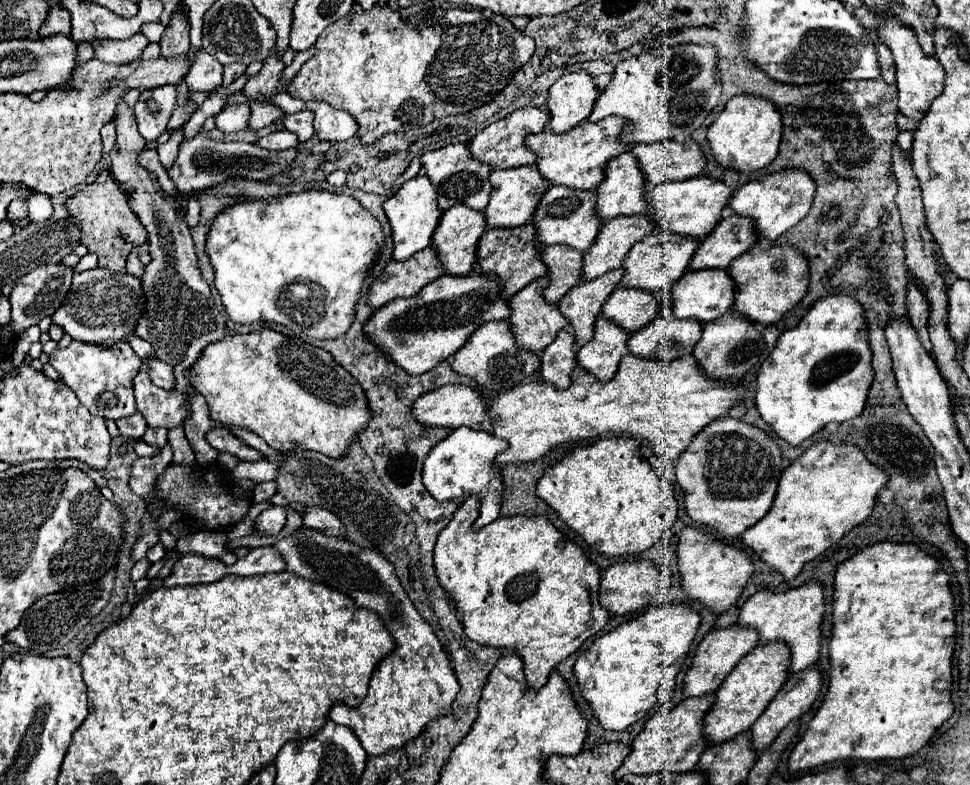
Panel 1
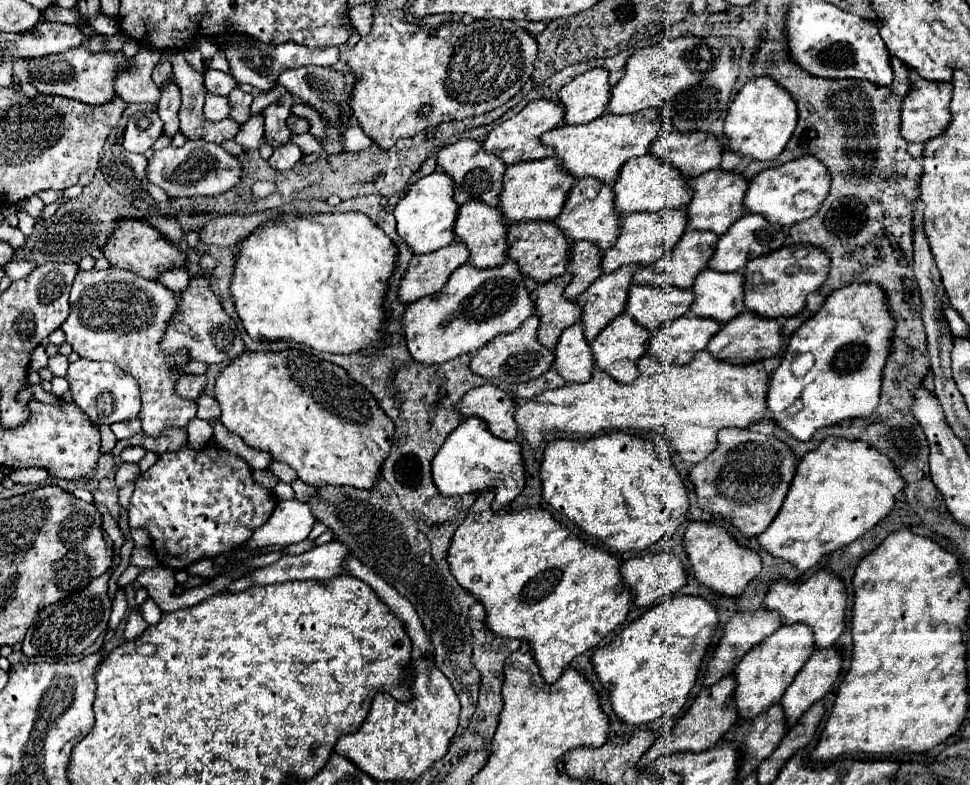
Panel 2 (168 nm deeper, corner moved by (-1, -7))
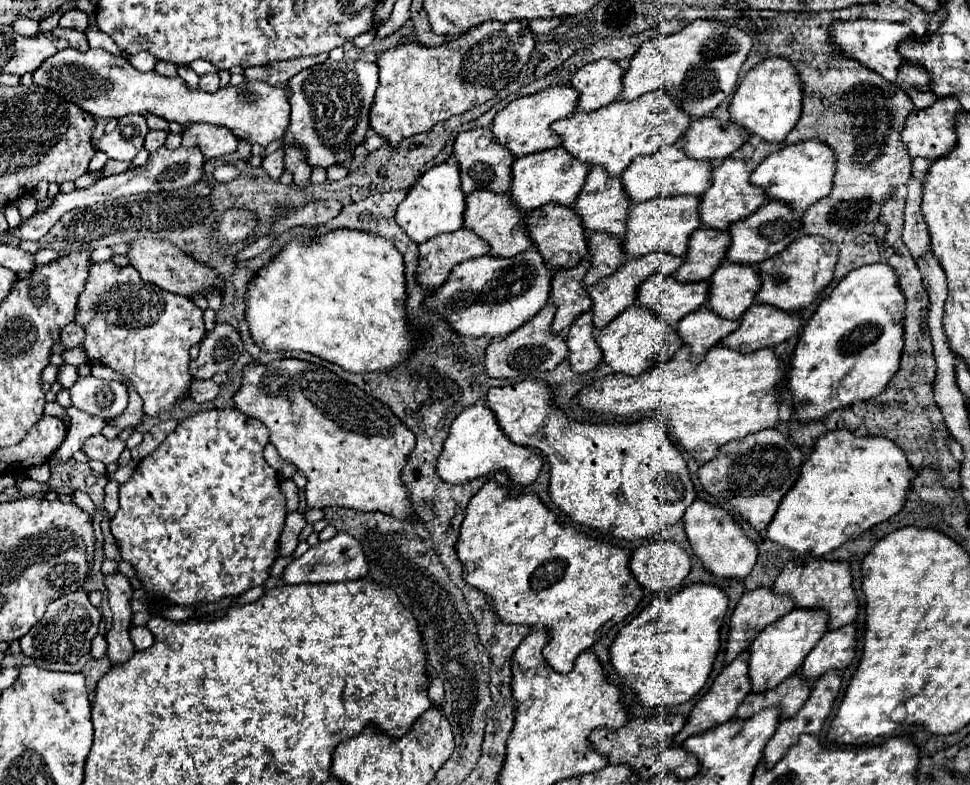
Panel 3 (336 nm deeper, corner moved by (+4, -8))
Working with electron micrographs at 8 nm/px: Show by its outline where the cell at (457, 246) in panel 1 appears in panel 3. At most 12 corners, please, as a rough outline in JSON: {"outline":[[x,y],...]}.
{"outline":[[509,192],[467,196],[465,226],[493,256],[533,246]]}

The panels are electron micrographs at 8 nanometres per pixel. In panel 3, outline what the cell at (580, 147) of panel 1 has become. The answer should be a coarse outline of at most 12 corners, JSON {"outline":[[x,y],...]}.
{"outline":[[665,92],[577,110],[551,130],[569,154],[619,176],[683,142]]}

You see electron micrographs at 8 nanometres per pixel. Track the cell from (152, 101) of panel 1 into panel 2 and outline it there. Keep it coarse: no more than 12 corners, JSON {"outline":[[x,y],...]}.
{"outline":[[154,109],[128,119],[124,147],[144,153],[162,135]]}

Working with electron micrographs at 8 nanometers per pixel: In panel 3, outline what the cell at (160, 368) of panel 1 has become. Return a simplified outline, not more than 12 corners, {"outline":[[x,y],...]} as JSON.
{"outline":[[195,380],[191,398],[195,402],[213,400],[219,386],[213,380]]}

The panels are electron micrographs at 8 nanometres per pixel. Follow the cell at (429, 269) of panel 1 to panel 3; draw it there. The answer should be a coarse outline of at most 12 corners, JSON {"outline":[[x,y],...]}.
{"outline":[[469,228],[419,244],[417,280],[441,286],[463,260],[489,254]]}

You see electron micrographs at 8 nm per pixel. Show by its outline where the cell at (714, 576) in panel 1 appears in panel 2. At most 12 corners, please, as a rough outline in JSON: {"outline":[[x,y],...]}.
{"outline":[[690,523],[684,551],[694,577],[740,597],[760,573],[758,553],[724,527]]}

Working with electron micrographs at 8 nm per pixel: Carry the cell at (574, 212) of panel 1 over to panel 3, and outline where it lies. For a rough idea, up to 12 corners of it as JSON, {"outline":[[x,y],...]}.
{"outline":[[591,168],[575,202],[587,230],[623,236],[629,196],[619,176]]}

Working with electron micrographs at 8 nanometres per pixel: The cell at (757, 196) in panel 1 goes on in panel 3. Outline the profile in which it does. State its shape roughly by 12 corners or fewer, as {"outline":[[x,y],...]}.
{"outline":[[811,138],[751,174],[773,200],[807,210],[831,192],[835,152]]}

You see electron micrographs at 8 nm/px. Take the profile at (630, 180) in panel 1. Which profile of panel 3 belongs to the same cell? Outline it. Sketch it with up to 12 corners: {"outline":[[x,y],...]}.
{"outline":[[665,146],[621,176],[633,204],[709,188],[711,162]]}

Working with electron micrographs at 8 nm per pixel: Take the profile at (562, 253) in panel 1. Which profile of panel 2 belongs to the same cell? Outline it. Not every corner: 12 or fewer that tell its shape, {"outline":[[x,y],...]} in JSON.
{"outline":[[590,241],[570,247],[564,295],[576,301],[600,275],[602,253]]}

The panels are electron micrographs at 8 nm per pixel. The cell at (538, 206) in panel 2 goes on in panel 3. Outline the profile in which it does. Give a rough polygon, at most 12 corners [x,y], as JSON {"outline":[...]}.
{"outline":[[565,148],[513,162],[521,210],[575,204],[589,164]]}

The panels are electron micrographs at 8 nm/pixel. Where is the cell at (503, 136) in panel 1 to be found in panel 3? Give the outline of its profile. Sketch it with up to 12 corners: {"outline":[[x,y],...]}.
{"outline":[[549,86],[515,98],[493,134],[517,158],[557,148],[549,132],[571,116],[579,94]]}

